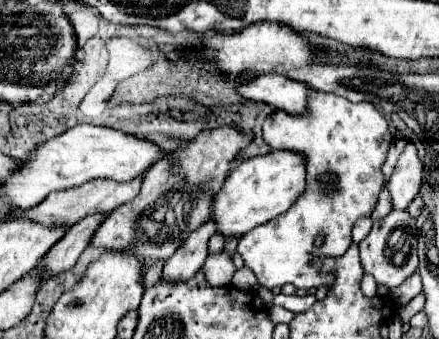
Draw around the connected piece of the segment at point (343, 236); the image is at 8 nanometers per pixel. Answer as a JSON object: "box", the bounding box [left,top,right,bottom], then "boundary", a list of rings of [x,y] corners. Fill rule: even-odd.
{"box":[238,90,392,290],"boundary":[[[310,90],[308,92],[308,110],[304,114],[288,114],[284,110],[276,110],[264,120],[262,134],[272,150],[296,150],[306,156],[308,184],[306,184],[306,192],[298,198],[298,202],[288,212],[250,230],[250,234],[244,234],[238,244],[238,252],[242,254],[246,266],[250,270],[254,270],[258,282],[262,286],[268,286],[270,290],[276,286],[284,286],[284,284],[294,284],[296,288],[302,288],[302,290],[316,290],[322,284],[332,286],[334,274],[314,270],[310,266],[310,262],[314,258],[342,256],[352,244],[350,232],[352,232],[354,220],[358,220],[360,216],[372,214],[380,188],[384,186],[382,164],[386,160],[388,148],[392,142],[390,126],[388,126],[386,118],[378,112],[378,108],[374,108],[370,102],[352,104],[346,98],[340,98],[336,94]],[[316,234],[324,234],[324,238],[326,238],[320,248],[314,246]]]}

